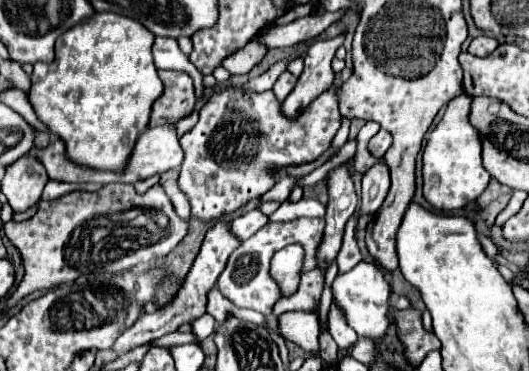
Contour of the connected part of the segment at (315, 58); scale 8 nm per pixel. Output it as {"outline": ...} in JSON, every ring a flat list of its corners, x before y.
{"outline":[[343,35,329,41,315,41,305,55,305,69,295,85,295,89,281,103,281,113,285,117,299,117,311,101,315,101,333,83,331,59,335,51,343,45]]}

